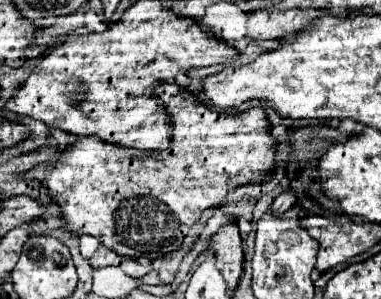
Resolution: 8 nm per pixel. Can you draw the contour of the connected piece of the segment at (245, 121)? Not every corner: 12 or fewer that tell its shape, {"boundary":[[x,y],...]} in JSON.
{"boundary":[[187,100],[167,150],[77,138],[23,172],[71,234],[129,198],[199,218],[275,166],[263,108]]}

